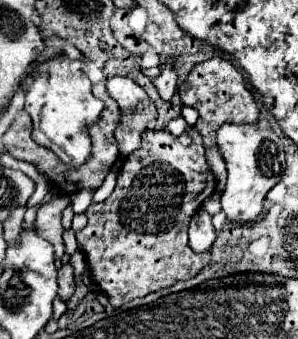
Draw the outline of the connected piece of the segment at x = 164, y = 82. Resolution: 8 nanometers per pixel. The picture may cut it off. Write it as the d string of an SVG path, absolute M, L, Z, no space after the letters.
M171 60L161 66L161 74L153 80L153 84L163 100L171 100L171 96L177 92L177 72L173 70Z

